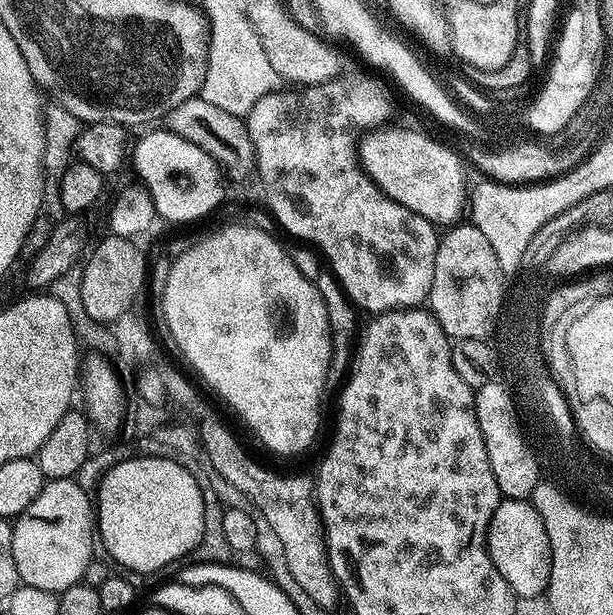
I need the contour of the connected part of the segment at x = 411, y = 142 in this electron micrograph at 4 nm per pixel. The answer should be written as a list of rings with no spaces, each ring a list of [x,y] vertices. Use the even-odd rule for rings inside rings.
[[[376,127],[361,136],[357,151],[362,169],[394,202],[416,211],[418,215],[437,226],[448,227],[455,224],[461,218],[461,211],[463,214],[465,210],[468,195],[468,185],[464,183],[464,171],[458,159],[459,154],[453,148],[446,153],[446,145],[443,142],[438,143],[424,133],[406,127],[388,128],[390,127]]]

